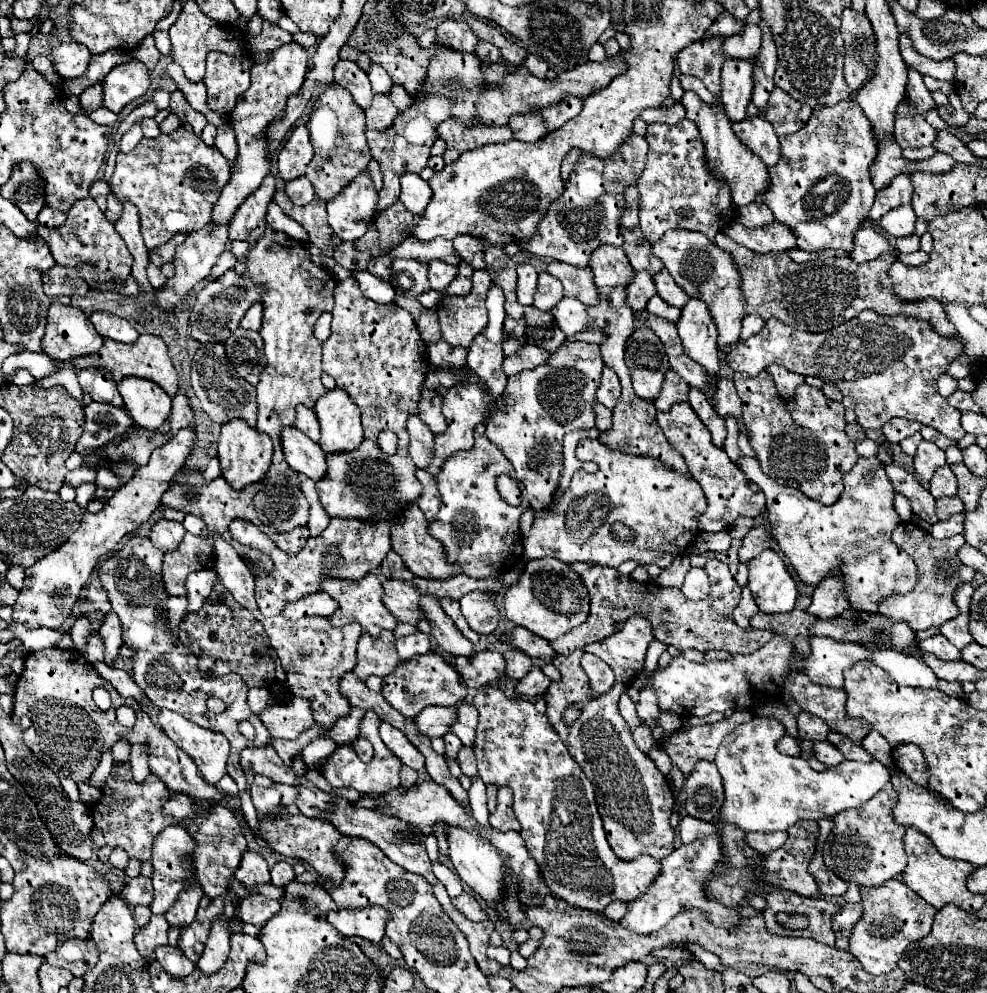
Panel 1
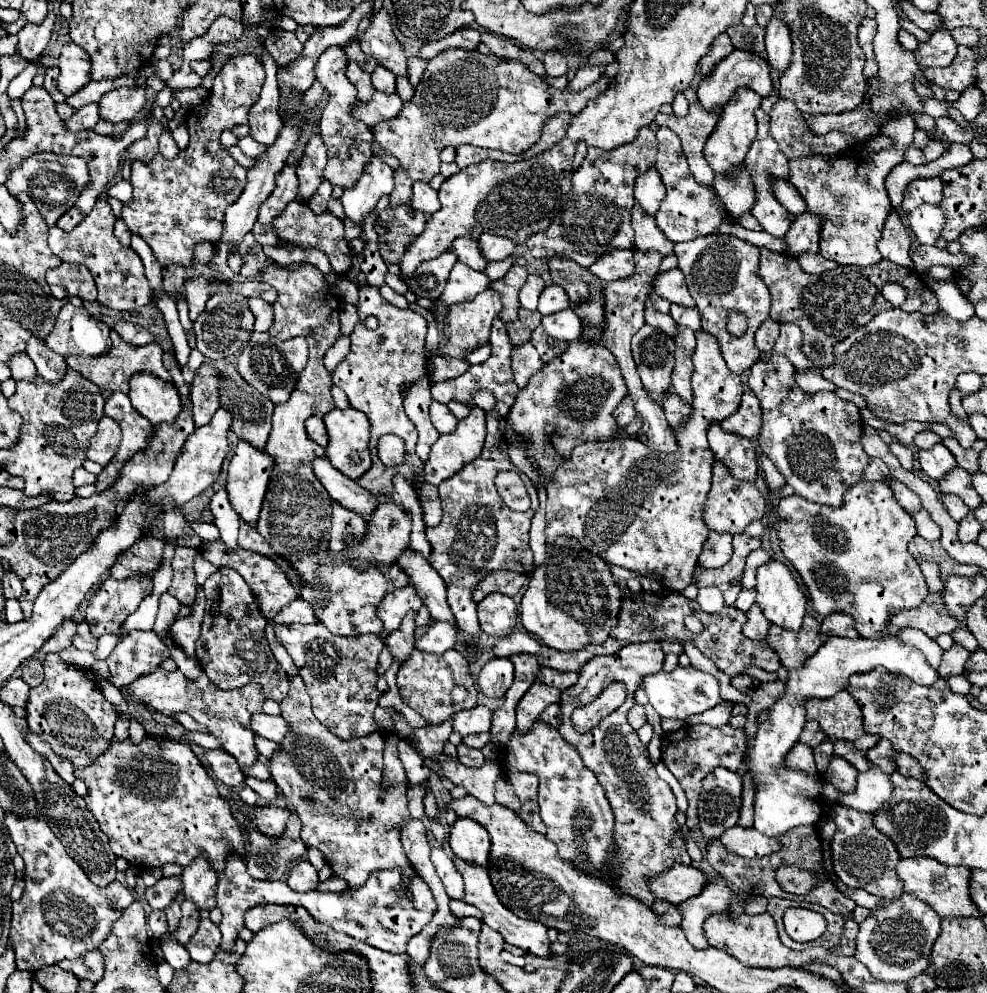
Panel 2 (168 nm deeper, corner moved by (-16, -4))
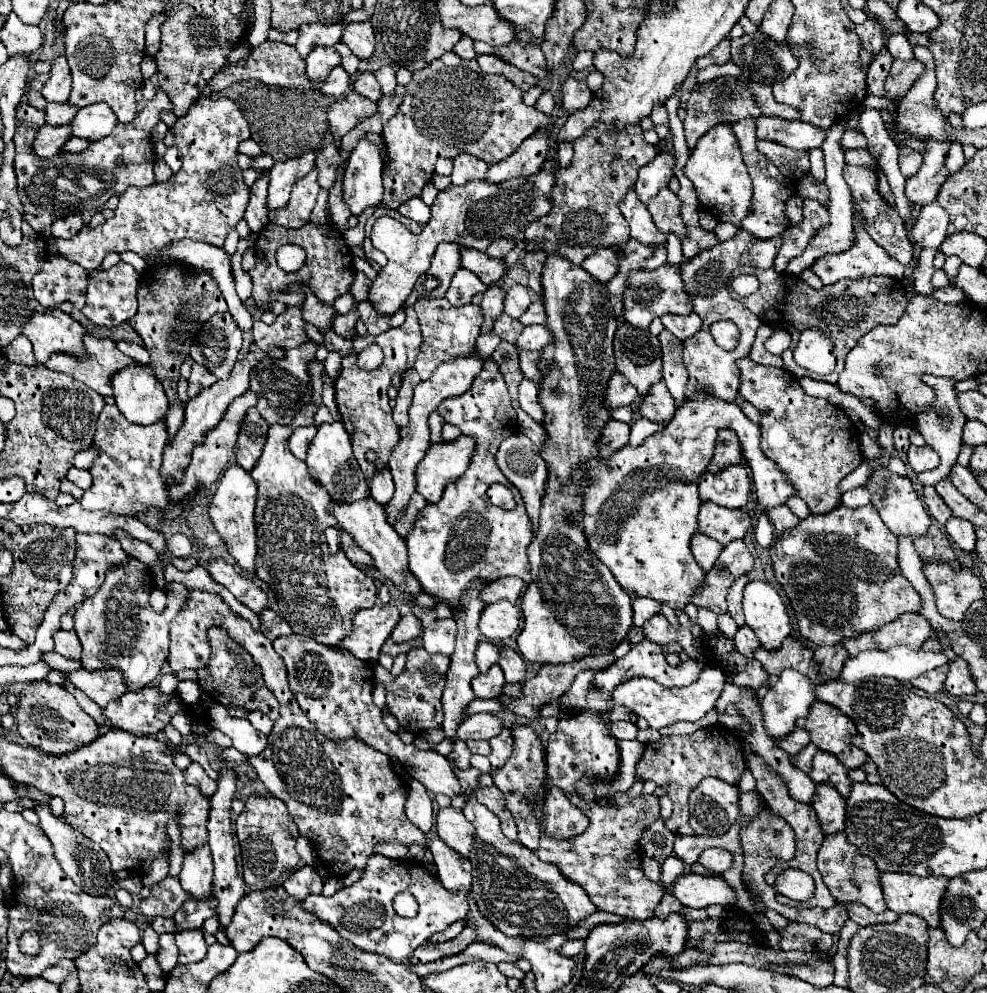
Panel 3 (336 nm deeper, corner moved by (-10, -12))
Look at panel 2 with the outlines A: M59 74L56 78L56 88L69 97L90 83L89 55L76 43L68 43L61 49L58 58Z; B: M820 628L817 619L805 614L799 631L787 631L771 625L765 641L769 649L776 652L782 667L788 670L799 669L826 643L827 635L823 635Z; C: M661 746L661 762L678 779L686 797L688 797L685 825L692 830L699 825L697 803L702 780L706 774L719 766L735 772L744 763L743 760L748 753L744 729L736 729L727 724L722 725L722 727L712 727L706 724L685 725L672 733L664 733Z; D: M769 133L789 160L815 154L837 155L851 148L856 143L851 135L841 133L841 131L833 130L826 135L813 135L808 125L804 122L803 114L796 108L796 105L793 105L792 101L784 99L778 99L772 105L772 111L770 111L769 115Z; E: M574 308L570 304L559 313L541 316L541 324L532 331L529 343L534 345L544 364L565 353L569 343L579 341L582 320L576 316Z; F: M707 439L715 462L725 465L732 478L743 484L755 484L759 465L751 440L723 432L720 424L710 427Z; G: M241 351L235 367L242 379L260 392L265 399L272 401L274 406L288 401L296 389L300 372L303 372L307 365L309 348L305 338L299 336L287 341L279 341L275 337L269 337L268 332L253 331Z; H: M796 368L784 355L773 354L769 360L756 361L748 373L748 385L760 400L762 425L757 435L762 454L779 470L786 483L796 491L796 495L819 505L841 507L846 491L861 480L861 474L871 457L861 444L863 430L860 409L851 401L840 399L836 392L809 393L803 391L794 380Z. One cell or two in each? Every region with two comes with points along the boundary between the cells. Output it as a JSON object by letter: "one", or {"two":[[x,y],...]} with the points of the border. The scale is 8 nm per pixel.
{"A":"one","B":"one","C":"one","D":"one","E":{"two":[[541,324],[540,326],[547,336],[565,340],[568,343]]},"F":"one","G":"one","H":"one"}

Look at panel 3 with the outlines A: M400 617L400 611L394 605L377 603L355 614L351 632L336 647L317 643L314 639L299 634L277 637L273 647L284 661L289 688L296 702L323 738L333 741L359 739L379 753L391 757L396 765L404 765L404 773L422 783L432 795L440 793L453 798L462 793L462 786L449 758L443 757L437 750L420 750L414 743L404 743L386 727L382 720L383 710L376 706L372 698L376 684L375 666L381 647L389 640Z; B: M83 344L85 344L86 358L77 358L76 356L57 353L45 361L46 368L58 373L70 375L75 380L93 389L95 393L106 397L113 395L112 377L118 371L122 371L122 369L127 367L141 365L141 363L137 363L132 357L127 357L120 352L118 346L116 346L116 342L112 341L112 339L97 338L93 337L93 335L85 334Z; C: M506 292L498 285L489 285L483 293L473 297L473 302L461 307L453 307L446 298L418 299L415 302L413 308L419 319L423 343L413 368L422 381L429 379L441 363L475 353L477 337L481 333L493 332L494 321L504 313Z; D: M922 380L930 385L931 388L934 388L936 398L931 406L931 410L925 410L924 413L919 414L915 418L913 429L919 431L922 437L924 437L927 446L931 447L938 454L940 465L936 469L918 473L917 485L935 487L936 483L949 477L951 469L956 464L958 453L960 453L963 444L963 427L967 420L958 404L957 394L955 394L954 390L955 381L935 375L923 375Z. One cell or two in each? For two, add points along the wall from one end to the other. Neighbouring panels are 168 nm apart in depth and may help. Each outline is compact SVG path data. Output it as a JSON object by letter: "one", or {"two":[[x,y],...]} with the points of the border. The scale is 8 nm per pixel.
{"A":{"two":[[336,647],[343,648],[362,659],[375,663]]},"B":"one","C":{"two":[[472,302],[482,310],[481,332]]},"D":"one"}

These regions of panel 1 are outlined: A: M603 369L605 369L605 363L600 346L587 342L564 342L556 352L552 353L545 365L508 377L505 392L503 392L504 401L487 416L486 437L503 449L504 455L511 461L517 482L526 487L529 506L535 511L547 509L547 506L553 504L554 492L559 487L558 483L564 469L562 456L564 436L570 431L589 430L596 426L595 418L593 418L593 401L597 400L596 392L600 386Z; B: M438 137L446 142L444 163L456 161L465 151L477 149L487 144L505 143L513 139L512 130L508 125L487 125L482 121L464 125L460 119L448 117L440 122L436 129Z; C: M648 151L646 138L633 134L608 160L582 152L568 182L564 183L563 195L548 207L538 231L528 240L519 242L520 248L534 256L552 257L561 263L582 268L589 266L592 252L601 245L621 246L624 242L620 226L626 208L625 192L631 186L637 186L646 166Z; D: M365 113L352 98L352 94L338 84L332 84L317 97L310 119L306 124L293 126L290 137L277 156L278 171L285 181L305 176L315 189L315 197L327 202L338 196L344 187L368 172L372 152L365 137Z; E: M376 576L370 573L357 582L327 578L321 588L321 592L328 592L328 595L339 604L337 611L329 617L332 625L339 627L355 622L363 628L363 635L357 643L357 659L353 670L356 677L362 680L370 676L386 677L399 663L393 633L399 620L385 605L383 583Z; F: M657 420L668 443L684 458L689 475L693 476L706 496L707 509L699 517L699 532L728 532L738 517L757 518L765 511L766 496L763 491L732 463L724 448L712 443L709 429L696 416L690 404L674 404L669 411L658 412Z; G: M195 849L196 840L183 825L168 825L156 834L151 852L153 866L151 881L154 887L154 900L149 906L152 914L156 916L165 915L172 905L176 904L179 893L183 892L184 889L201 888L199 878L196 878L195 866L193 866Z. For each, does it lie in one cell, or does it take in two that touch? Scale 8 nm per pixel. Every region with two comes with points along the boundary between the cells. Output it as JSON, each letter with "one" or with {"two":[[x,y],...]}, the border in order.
{"A":"one","B":"one","C":"one","D":{"two":[[305,124],[313,151],[313,155],[305,167],[305,175]]},"E":{"two":[[363,632],[367,632],[372,636],[379,636],[384,631],[392,632]]},"F":"one","G":"one"}

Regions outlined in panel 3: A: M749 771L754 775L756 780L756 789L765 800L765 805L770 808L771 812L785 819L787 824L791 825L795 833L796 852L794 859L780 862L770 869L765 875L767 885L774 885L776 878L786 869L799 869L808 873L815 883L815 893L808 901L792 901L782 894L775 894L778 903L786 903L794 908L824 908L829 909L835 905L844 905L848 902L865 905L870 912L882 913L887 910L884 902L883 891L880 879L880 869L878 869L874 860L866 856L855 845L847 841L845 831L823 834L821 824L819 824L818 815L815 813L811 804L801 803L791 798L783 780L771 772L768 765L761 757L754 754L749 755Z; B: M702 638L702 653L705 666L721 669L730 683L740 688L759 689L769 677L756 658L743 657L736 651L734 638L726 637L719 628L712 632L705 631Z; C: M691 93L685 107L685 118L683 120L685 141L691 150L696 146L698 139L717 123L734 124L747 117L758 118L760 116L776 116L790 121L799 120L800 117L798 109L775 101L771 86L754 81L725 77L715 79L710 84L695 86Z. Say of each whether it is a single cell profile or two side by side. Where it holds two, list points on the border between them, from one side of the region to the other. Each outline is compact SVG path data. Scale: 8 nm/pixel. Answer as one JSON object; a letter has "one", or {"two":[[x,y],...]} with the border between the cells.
{"A":{"two":[[825,835],[816,856],[816,866],[823,883],[838,904]]},"B":"one","C":{"two":[[746,81],[746,86],[752,94],[761,115]]}}

